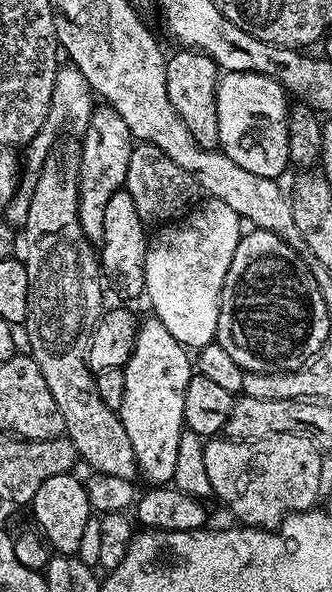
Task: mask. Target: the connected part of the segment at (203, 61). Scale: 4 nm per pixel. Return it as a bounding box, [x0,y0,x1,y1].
[166,50,219,153]

